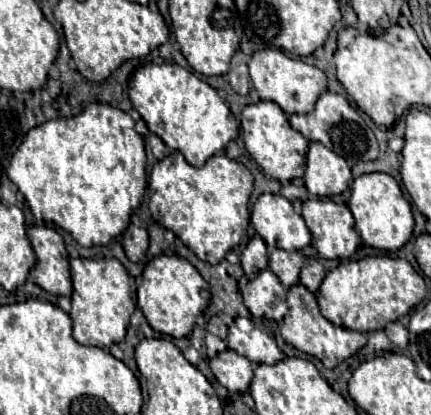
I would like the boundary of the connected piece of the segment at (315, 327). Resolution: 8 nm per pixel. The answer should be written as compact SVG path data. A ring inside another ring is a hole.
M296 284L288 290L288 306L290 312L284 318L284 324L280 328L280 334L284 338L286 344L298 348L300 352L306 352L310 356L316 356L326 368L334 368L336 364L340 364L342 360L350 358L352 354L356 354L364 344L366 344L366 336L354 330L346 330L346 328L338 328L332 322L328 322L322 314L320 308L316 304L316 298L312 292L308 292L304 286Z

